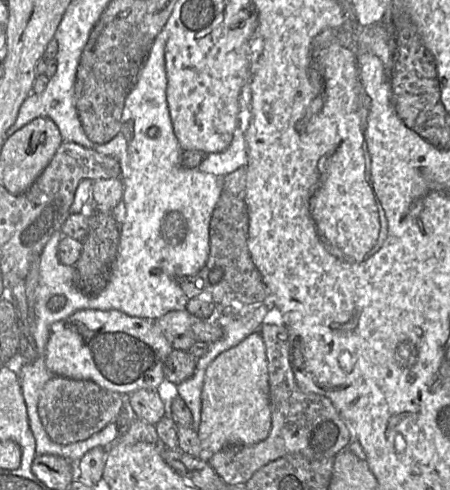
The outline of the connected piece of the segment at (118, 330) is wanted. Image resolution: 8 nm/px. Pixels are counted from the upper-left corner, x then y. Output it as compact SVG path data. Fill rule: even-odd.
M85 309L52 324L45 364L54 377L92 381L107 390L128 396L140 389L157 389L164 382L164 363L173 350L156 320L132 317L117 310Z

